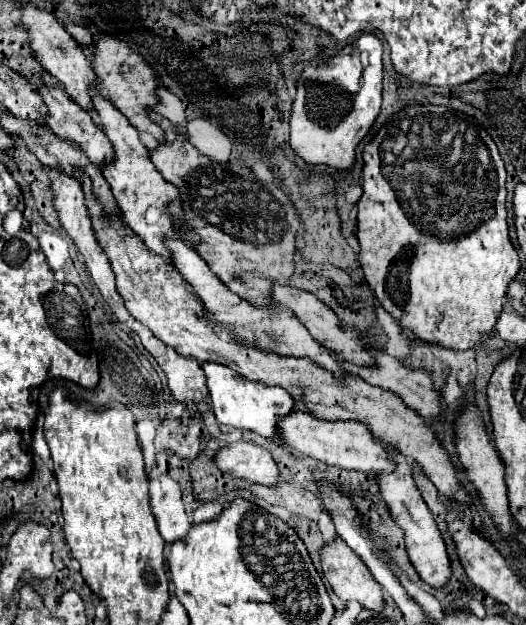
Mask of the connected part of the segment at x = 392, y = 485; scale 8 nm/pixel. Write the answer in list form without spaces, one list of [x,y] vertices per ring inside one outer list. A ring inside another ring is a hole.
[[[391,451],[397,463],[397,469],[393,473],[381,473],[377,475],[377,483],[381,489],[381,495],[395,519],[395,523],[405,531],[405,543],[407,543],[407,553],[409,559],[415,567],[415,571],[419,573],[421,581],[425,581],[427,585],[435,587],[435,589],[443,589],[451,577],[451,563],[449,563],[449,555],[445,549],[445,541],[441,537],[441,531],[437,529],[437,523],[433,519],[433,515],[429,513],[421,493],[417,491],[413,477],[411,477],[411,465],[403,459],[403,455],[399,455],[397,451]]]

